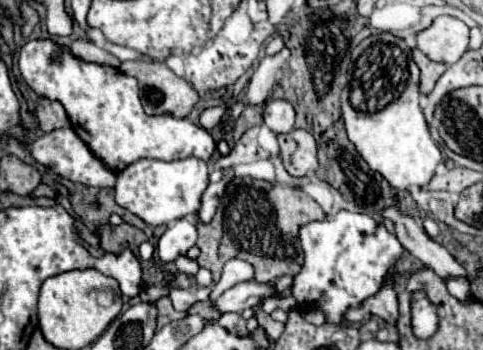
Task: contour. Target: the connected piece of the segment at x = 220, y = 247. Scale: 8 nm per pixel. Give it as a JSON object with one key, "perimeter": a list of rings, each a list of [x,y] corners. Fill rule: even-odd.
{"perimeter":[[[235,177],[221,197],[217,213],[209,223],[201,223],[195,215],[195,227],[199,231],[197,247],[201,249],[197,263],[199,267],[209,269],[215,281],[219,281],[223,265],[233,257],[251,263],[257,275],[267,277],[267,281],[273,281],[281,275],[297,275],[303,265],[303,251],[297,249],[299,229],[305,223],[321,219],[325,219],[325,213],[319,203],[299,189],[287,189],[277,183],[249,177]]]}

